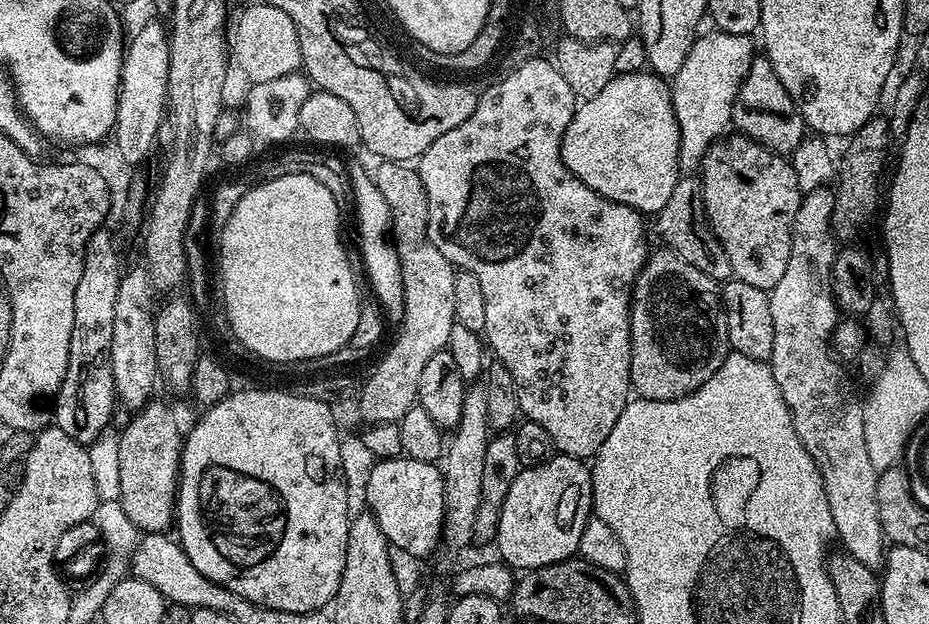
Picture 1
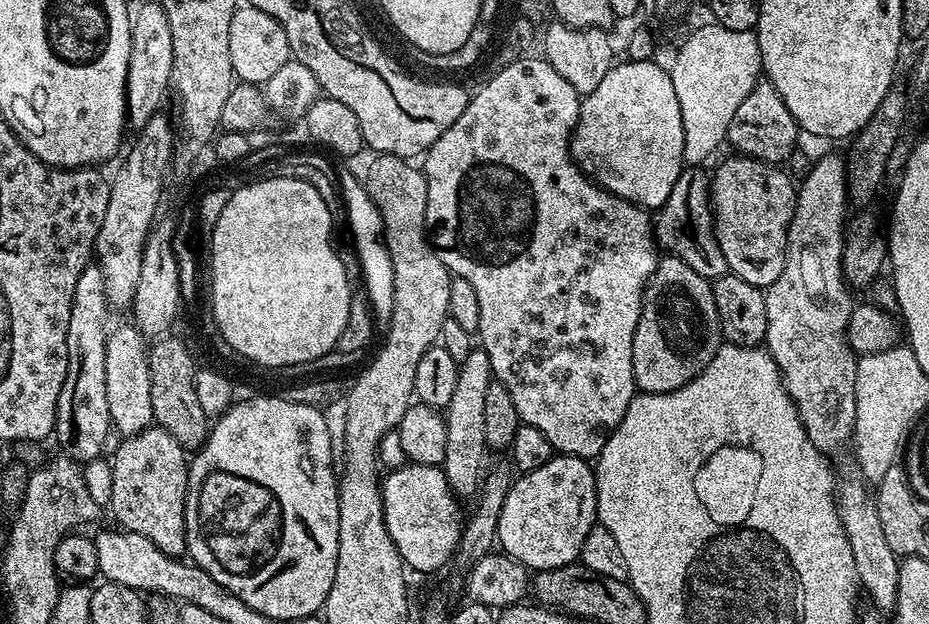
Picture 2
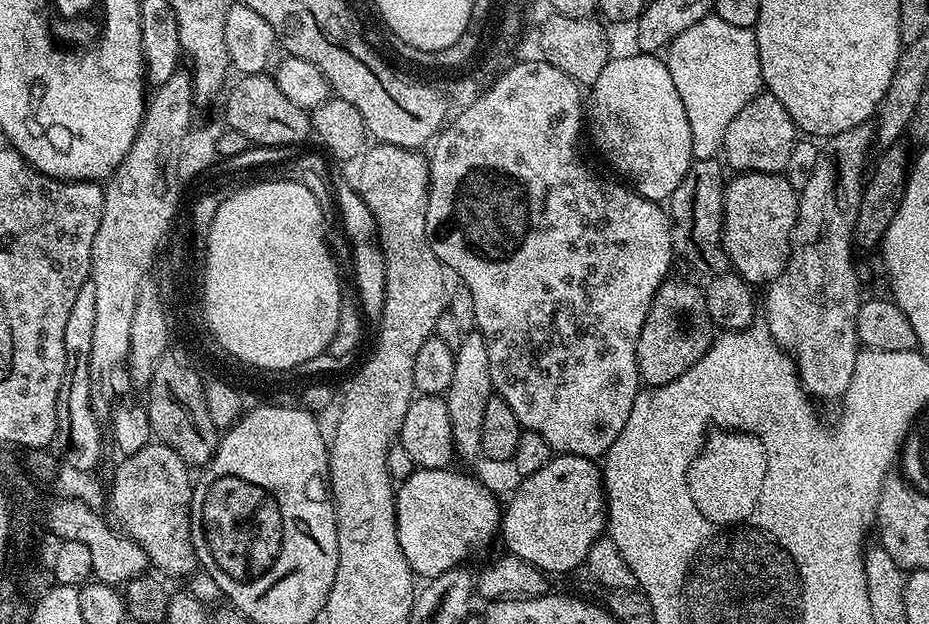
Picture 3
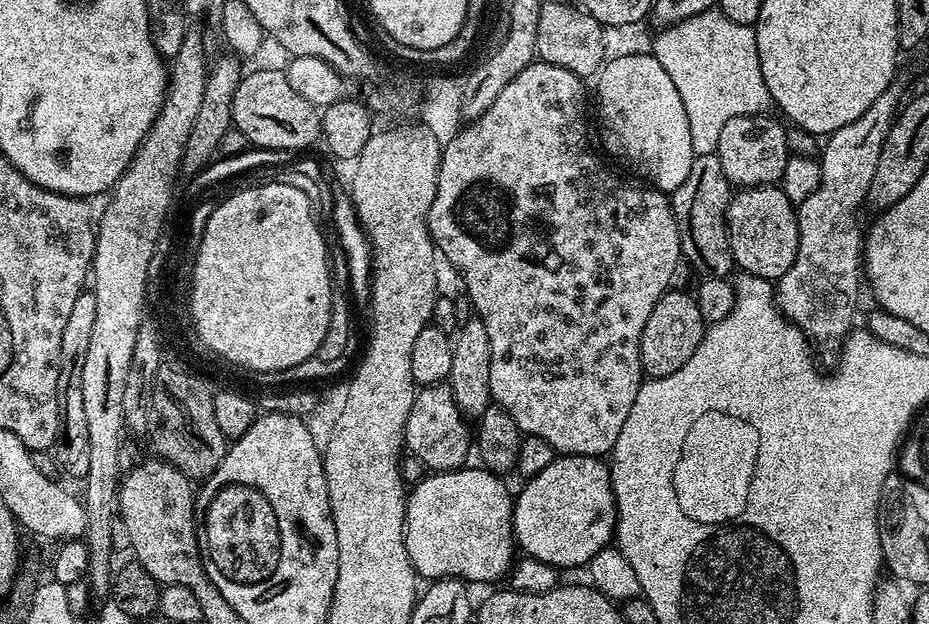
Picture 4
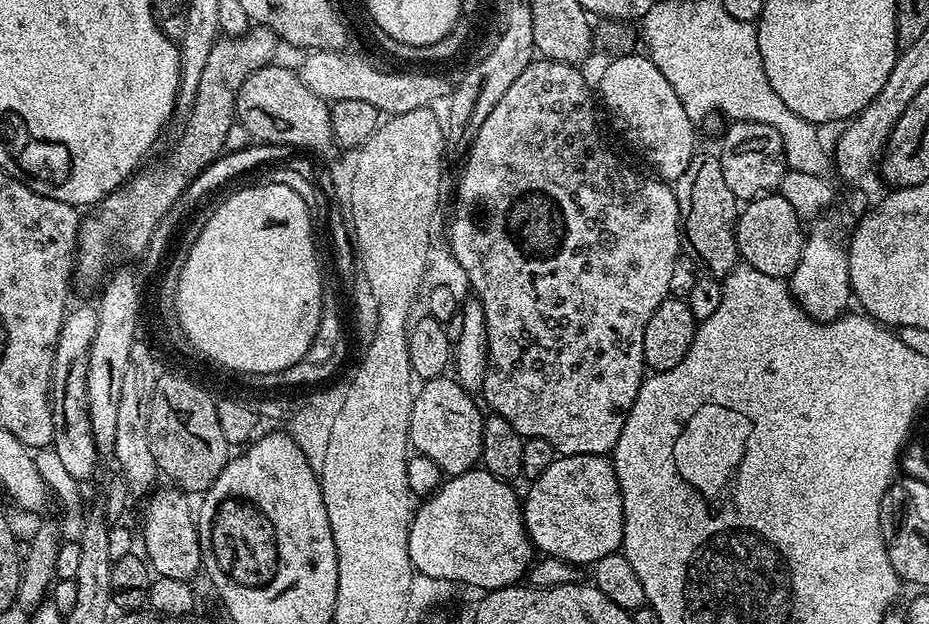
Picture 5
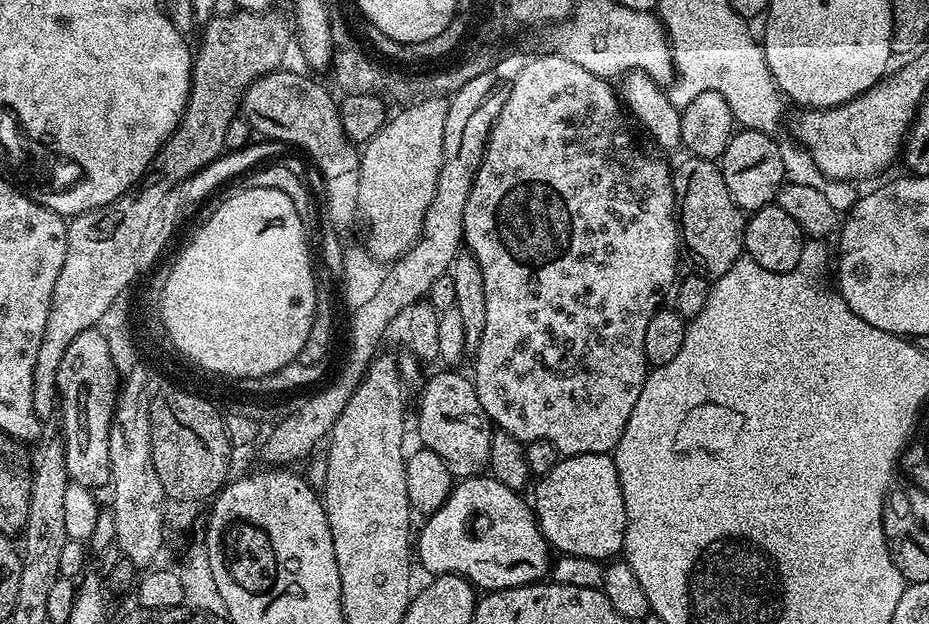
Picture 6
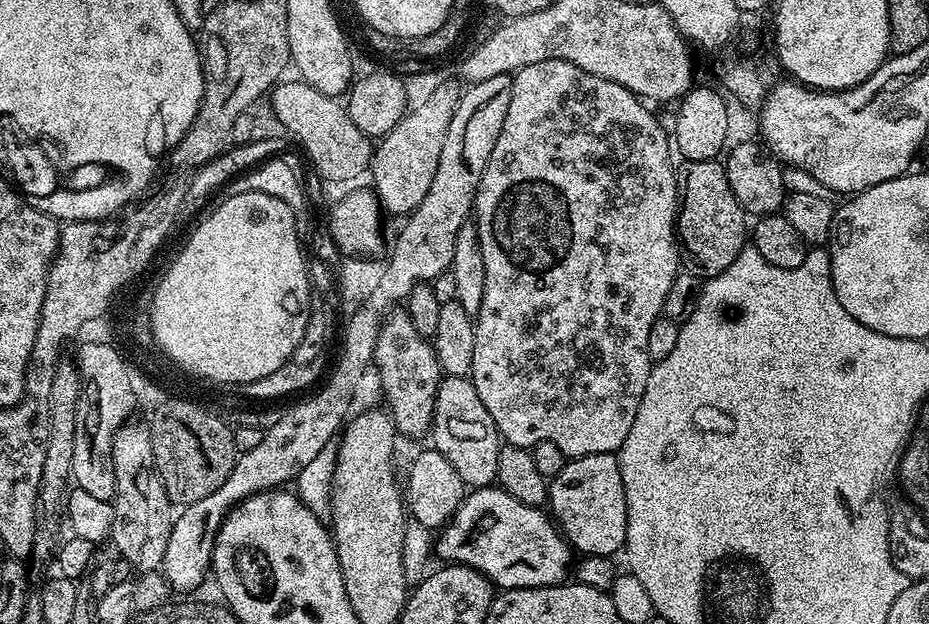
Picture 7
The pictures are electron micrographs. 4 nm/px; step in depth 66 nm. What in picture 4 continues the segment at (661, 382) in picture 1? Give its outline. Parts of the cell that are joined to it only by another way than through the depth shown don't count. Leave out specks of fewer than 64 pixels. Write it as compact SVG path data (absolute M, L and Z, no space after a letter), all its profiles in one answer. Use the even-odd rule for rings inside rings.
M669 290L650 310L650 318L646 318L646 326L642 326L640 335L640 366L643 375L648 378L674 374L685 362L690 354L698 350L698 342L704 337L705 322L702 310L698 310L698 302L691 291L675 292Z

